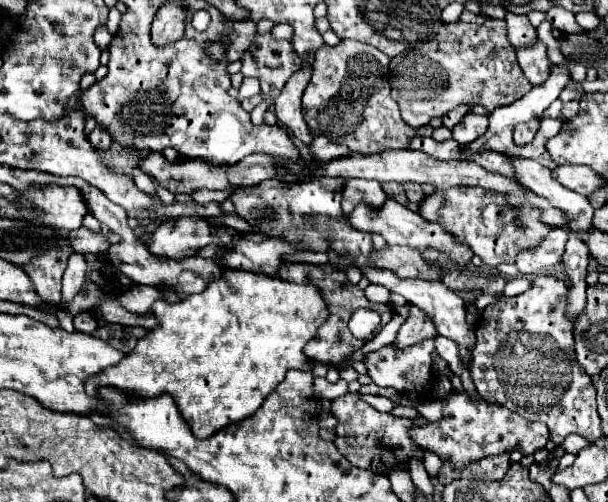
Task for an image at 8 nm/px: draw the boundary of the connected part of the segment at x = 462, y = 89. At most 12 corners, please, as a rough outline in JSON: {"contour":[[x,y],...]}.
{"contour":[[505,20],[443,24],[391,58],[405,124],[531,90]]}

